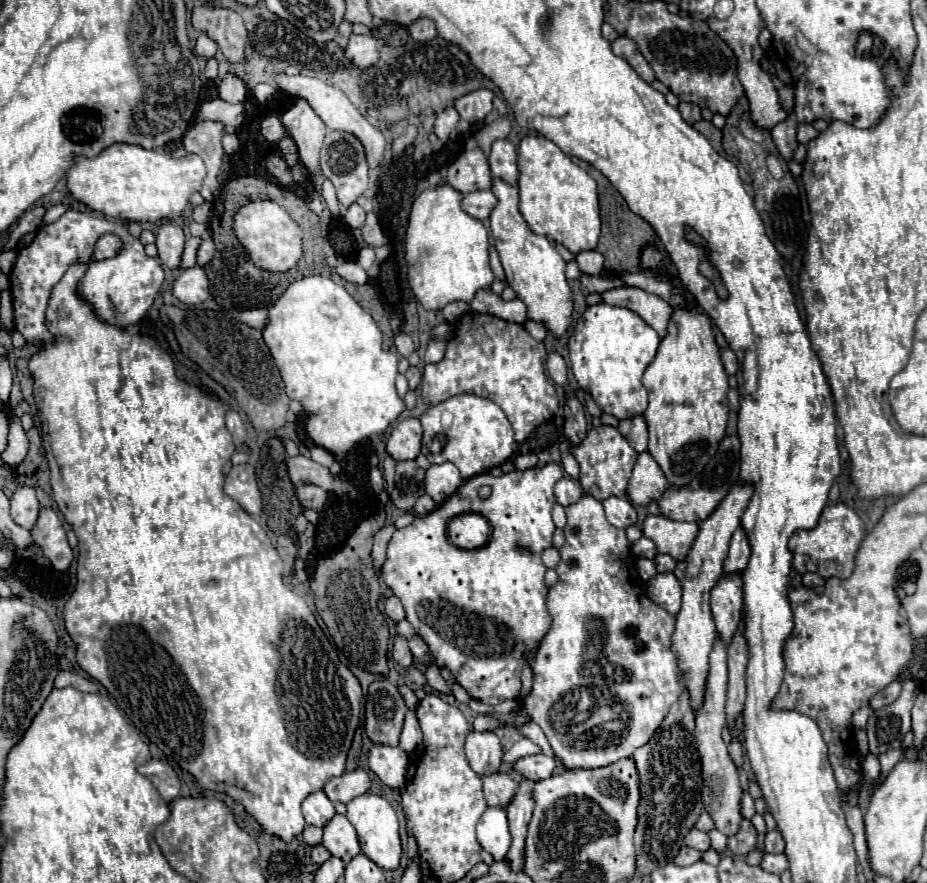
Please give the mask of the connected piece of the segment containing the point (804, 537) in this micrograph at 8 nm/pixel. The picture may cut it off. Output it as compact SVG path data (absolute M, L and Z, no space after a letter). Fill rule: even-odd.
M830 504L822 510L818 526L814 530L798 530L790 538L790 550L794 552L794 570L800 574L816 572L822 578L848 578L854 570L854 554L864 538L864 526L858 514L846 504ZM836 568L836 570L830 570Z

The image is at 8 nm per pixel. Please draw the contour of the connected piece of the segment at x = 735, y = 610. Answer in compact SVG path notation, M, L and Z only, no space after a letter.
M740 574L722 576L712 590L710 598L712 616L718 628L718 638L722 640L724 648L730 646L734 632L738 630L742 618L742 580Z

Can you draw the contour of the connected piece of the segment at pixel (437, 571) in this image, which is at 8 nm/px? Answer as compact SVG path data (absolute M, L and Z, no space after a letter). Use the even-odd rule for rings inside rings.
M546 464L546 466L542 466L542 468L530 468L530 470L524 470L524 472L512 470L512 472L508 472L508 474L498 476L498 478L492 476L492 474L488 474L488 472L478 474L478 476L474 476L474 478L466 480L466 482L458 488L458 492L454 492L454 496L450 496L450 500L446 500L446 502L440 504L438 508L434 508L434 512L428 512L426 516L418 516L418 518L414 518L414 522L412 522L410 526L406 526L406 528L402 528L402 530L396 530L394 536L392 536L390 542L388 542L388 556L386 556L386 562L384 562L384 566L382 566L382 578L384 578L386 586L402 600L402 604L404 604L404 608L406 608L406 620L414 626L416 634L426 640L426 644L428 644L432 656L436 658L436 664L438 664L438 666L446 666L446 668L454 674L456 682L458 682L472 698L476 698L476 700L480 700L480 702L484 702L484 704L490 704L490 706L496 706L496 704L500 704L500 702L504 702L504 700L512 700L512 698L518 696L518 692L520 692L520 672L522 672L522 668L524 668L524 662L526 662L528 656L538 648L538 644L542 642L542 638L548 634L548 630L550 630L550 626L552 626L552 616L550 616L550 612L548 612L548 608L546 608L546 594L548 594L548 586L544 584L546 566L542 564L540 554L542 554L546 548L552 546L552 534L554 534L552 508L554 508L554 504L556 504L554 484L556 484L558 480L562 480L562 478L564 478L564 470L562 470L560 464ZM484 484L488 484L488 486L492 488L492 494L490 494L490 498L480 500L480 498L478 498L478 488L484 486ZM466 512L482 514L482 516L486 516L486 520L490 522L490 526L492 526L492 536L490 536L490 540L488 540L486 546L476 548L476 550L462 550L462 548L454 546L454 544L448 540L448 532L446 532L448 522L450 522L454 516L466 514ZM518 546L528 546L528 548L532 550L532 554L522 554L522 552L518 550Z

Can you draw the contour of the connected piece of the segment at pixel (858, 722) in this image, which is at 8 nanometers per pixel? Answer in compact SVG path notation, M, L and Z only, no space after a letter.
M866 706L866 708L860 708L854 716L852 716L852 726L856 728L856 730L860 730L860 728L866 728L866 720L872 716L872 708L870 706Z

